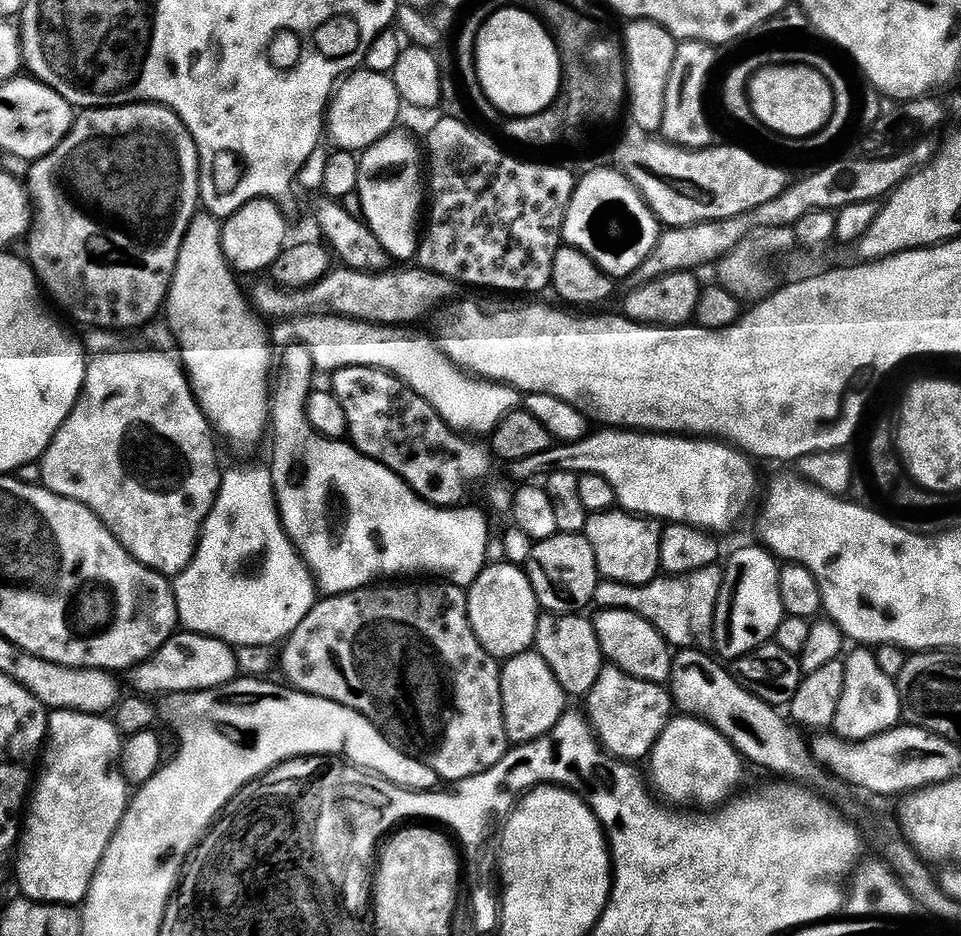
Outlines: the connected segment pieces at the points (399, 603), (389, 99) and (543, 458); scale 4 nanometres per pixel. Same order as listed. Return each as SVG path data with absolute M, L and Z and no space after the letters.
M392 582L389 588L384 586L369 586L359 588L353 592L344 592L340 596L325 595L317 599L315 606L302 618L302 622L292 631L290 644L296 647L296 652L288 648L284 652L284 660L292 664L296 673L290 681L291 687L298 692L305 692L318 698L326 698L330 702L338 702L342 706L354 709L362 714L382 733L387 740L392 741L398 748L417 757L423 758L427 764L438 773L441 781L453 779L452 768L464 768L468 764L468 752L476 752L476 772L490 770L508 753L510 741L504 725L504 711L502 710L502 694L500 693L500 669L495 656L491 656L478 642L474 630L468 621L468 593L451 582L404 582L399 588L399 583Z
M357 70L345 76L337 87L326 118L326 132L336 143L337 149L345 152L363 153L365 148L374 146L384 136L397 131L396 119L400 116L402 101L394 86L391 75L380 72Z
M639 430L596 431L582 437L581 440L575 440L573 444L560 442L542 454L515 461L511 465L513 474L520 482L536 478L532 476L547 477L549 472L598 474L606 478L610 486L614 486L616 503L623 511L657 522L688 524L691 528L699 528L709 534L730 531L747 514L748 507L756 500L757 465L731 443L687 434L661 434Z

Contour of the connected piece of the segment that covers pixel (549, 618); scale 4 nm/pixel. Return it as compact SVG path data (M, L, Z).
M544 614L536 624L536 653L545 660L558 682L565 697L587 697L598 682L598 674L606 666L604 651L598 642L596 625L584 614Z

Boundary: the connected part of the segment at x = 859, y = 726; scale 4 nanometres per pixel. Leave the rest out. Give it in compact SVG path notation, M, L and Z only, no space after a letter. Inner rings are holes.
M856 646L853 649L853 652L851 649L847 653L844 660L846 682L832 728L835 735L842 740L861 742L881 736L883 732L889 732L901 723L900 691L896 689L893 677L882 674L882 666L878 666L875 651L864 646Z

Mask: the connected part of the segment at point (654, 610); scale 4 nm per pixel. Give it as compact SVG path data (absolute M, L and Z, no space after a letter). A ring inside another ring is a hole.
M719 563L692 572L689 576L661 574L648 584L623 584L601 579L594 590L597 609L626 610L638 614L656 627L673 649L708 650L714 644L716 607L722 594L724 570Z

